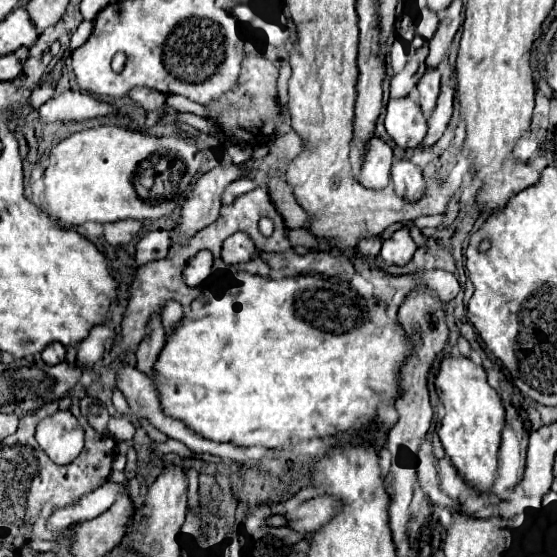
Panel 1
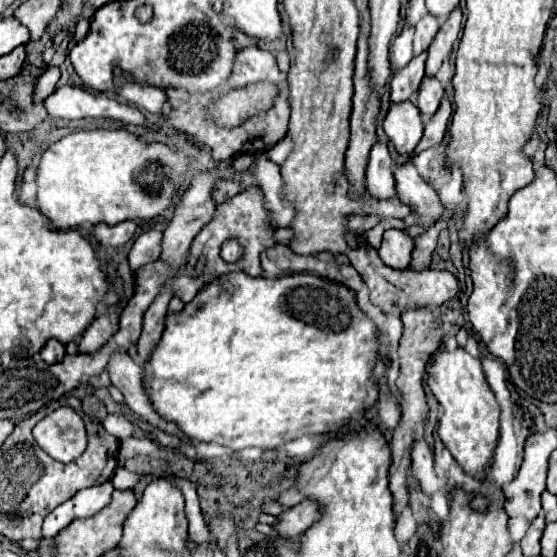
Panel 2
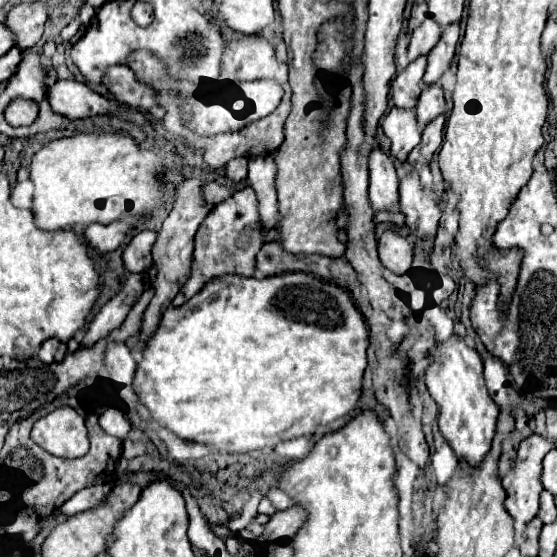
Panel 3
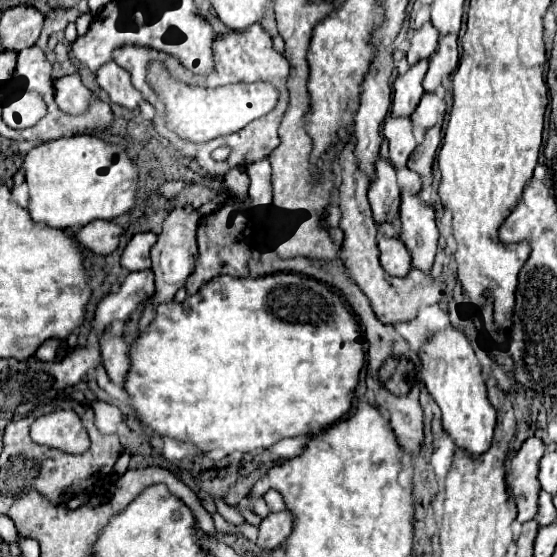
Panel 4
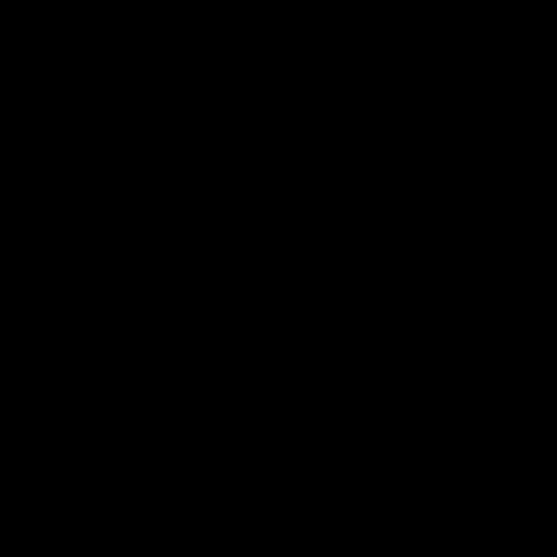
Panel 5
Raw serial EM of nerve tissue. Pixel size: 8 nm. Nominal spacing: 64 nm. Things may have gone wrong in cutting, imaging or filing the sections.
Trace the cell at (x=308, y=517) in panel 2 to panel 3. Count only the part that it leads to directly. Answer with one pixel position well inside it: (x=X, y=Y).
(x=283, y=526)

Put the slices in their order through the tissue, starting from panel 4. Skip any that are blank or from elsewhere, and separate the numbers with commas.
4, 3, 2, 1

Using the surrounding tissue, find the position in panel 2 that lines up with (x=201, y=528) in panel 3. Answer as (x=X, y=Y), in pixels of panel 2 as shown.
(x=201, y=528)

